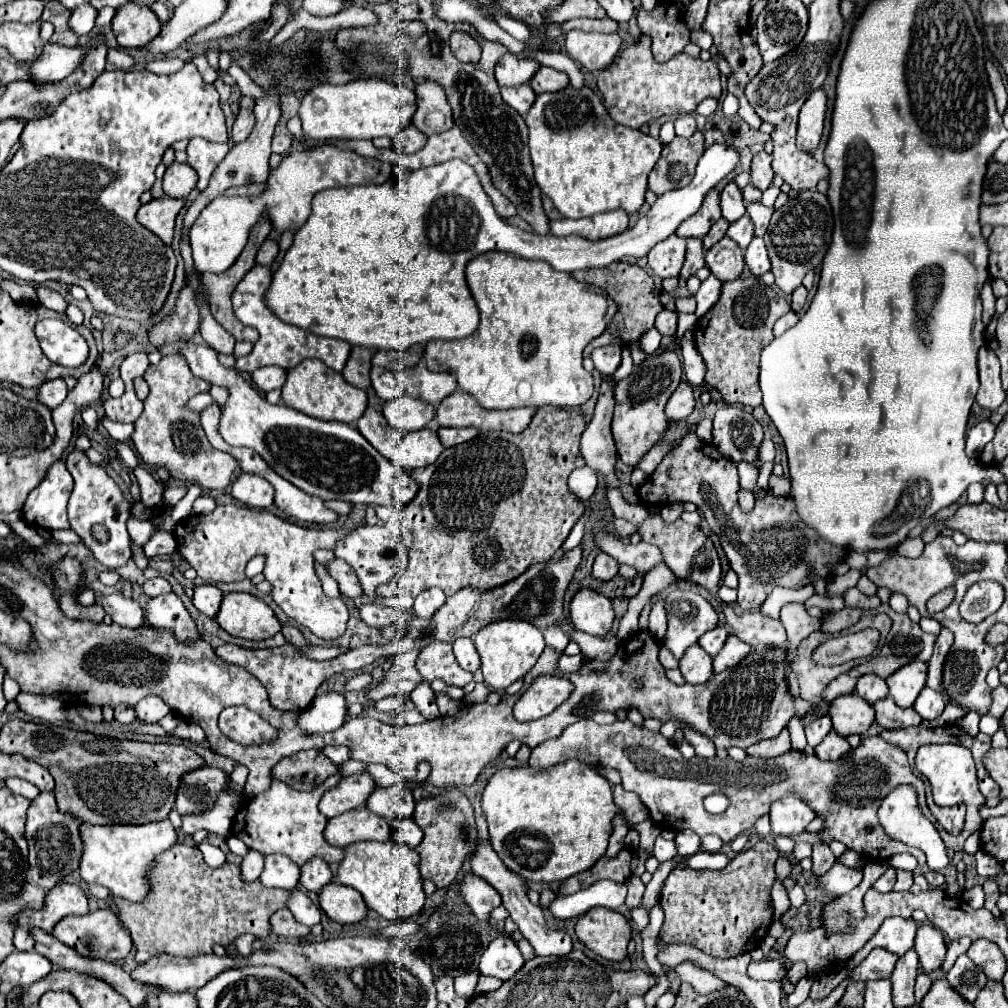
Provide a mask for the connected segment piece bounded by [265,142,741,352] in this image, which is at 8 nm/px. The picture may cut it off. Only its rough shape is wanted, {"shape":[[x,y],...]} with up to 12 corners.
{"shape":[[463,160],[315,194],[267,306],[403,352],[479,328],[485,252],[601,268],[647,252],[741,162],[605,240],[505,222]]}

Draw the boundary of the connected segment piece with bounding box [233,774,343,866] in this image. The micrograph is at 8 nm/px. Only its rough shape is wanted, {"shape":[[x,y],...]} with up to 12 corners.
{"shape":[[273,780],[245,802],[233,834],[261,854],[313,856],[329,864],[343,850],[325,842],[321,788],[299,792]]}

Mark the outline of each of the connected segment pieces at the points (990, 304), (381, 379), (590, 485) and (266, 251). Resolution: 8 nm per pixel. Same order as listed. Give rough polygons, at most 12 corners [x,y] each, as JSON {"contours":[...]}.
{"contours":[[[991,278],[981,288],[983,322],[989,324],[995,314],[995,294]],[[373,366],[371,382],[381,400],[406,394],[393,372]],[[573,470],[568,487],[583,504],[597,488],[595,470]],[[265,240],[257,254],[259,266],[271,266],[279,248],[277,242]]]}

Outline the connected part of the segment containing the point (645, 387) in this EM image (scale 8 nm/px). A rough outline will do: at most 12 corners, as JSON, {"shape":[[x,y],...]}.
{"shape":[[675,352],[647,356],[615,386],[613,438],[635,468],[667,428]]}

